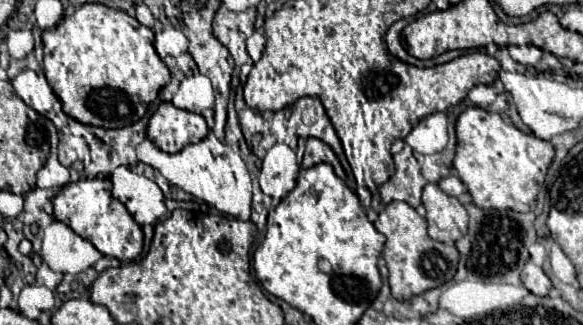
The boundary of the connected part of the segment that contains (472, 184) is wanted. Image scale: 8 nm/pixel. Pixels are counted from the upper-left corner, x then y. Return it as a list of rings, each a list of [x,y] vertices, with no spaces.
[[[466,108],[458,122],[456,122],[456,158],[454,168],[460,174],[460,180],[466,184],[468,192],[472,194],[472,200],[480,208],[494,208],[494,210],[516,210],[516,212],[528,212],[536,204],[538,190],[546,178],[546,172],[554,160],[554,146],[546,140],[540,140],[532,134],[520,132],[510,120],[502,118],[496,112],[488,112],[484,108]]]

